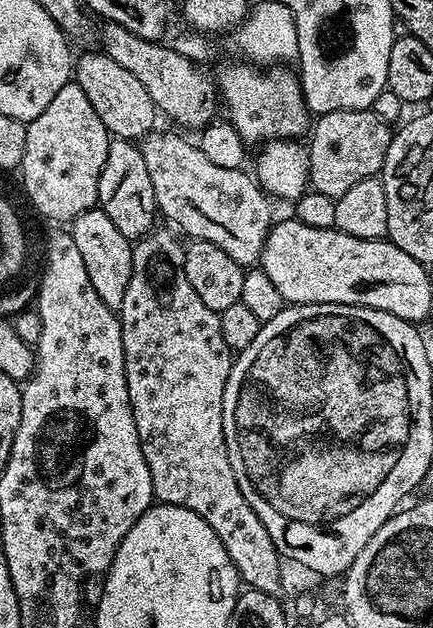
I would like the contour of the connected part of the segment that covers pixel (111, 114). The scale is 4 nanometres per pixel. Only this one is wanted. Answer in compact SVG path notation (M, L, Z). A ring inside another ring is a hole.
M95 49L74 60L73 82L85 89L85 97L89 97L89 105L97 109L97 117L101 117L101 125L105 125L108 135L139 141L156 126L157 112L153 97L145 93L145 85L141 85L141 81L137 81L129 70L117 65L113 57L105 55L102 50Z

